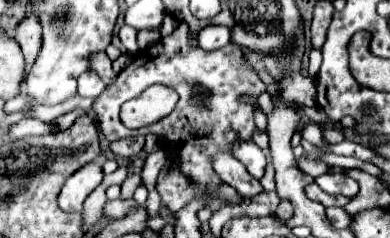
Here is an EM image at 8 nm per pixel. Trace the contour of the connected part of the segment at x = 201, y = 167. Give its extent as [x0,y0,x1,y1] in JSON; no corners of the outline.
[92,22,266,192]

